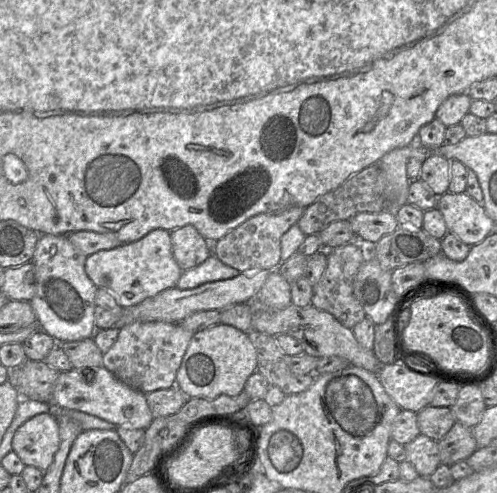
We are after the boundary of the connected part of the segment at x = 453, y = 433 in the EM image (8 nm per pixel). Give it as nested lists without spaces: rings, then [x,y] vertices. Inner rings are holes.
[[[456,421],[450,431],[438,441],[442,464],[451,466],[466,460],[478,449],[472,429]]]

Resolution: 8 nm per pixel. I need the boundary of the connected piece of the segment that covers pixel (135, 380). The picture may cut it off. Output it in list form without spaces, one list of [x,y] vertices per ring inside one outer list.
[[[133,322],[119,329],[113,346],[103,354],[103,367],[117,379],[144,394],[175,386],[176,373],[195,333],[180,323]]]

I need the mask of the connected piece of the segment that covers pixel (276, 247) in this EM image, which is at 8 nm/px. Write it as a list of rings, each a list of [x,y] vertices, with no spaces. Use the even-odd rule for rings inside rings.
[[[297,207],[280,214],[254,216],[228,232],[213,245],[213,254],[224,264],[239,270],[277,270],[281,263],[281,238],[297,224],[305,208]]]

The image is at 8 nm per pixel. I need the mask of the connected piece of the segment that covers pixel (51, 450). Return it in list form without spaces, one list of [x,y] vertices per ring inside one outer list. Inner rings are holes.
[[[55,411],[38,414],[24,422],[15,432],[12,439],[12,450],[17,454],[25,466],[34,466],[45,472],[53,462],[59,449],[59,424]]]

